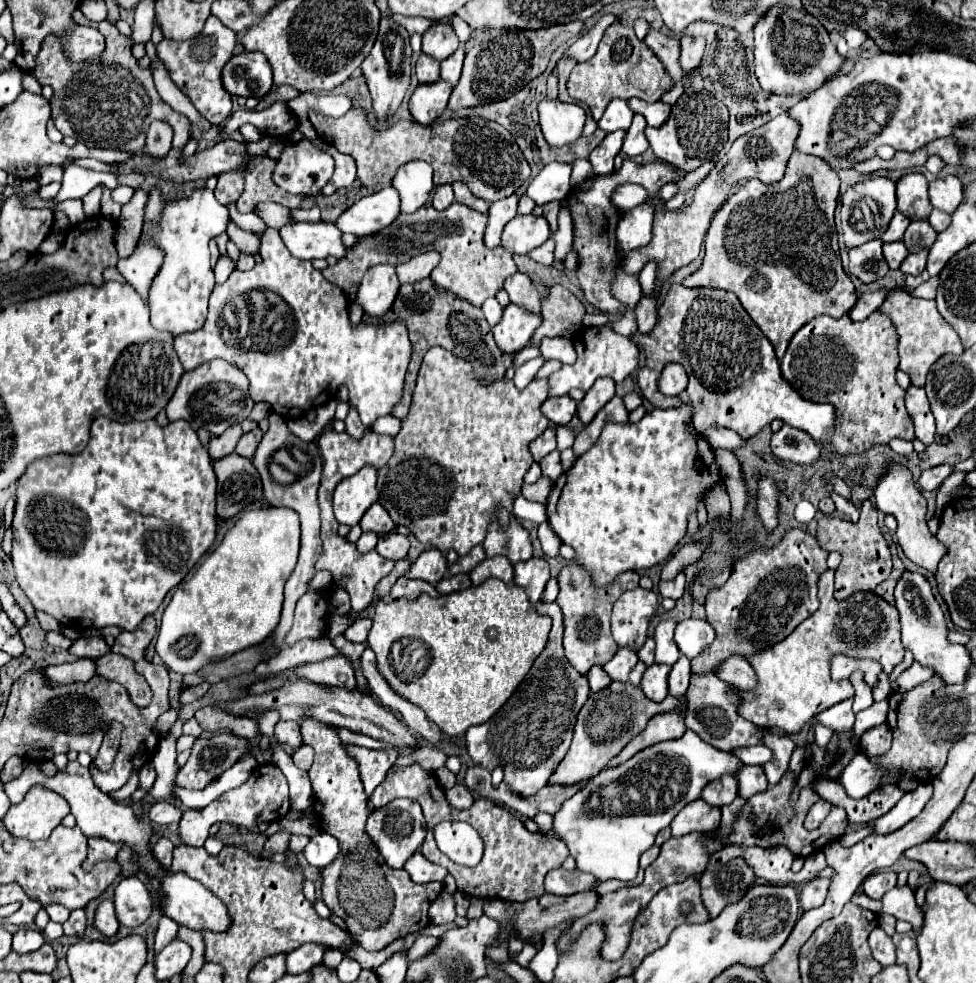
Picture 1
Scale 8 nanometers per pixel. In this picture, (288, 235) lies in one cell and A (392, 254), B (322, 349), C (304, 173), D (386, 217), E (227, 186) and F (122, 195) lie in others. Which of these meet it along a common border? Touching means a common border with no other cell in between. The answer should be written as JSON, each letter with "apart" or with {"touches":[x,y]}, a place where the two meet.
{"A":{"touches":[344,256]},"B":{"touches":[289,251]},"C":"apart","D":{"touches":[338,228]},"E":"apart","F":"apart"}

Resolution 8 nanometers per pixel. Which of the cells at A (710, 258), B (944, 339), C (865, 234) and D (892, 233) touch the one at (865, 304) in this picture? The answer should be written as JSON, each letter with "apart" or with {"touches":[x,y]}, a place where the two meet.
{"A":{"touches":[853,305]},"B":{"touches":[883,301]},"C":"apart","D":"apart"}

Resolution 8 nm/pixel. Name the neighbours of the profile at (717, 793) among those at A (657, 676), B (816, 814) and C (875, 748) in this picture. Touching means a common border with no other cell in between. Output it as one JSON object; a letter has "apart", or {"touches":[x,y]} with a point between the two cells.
{"A":"apart","B":"apart","C":"apart"}

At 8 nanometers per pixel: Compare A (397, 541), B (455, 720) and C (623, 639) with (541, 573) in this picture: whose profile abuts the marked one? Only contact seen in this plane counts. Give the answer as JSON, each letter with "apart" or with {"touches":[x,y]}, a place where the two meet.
{"A":"apart","B":{"touches":[526,594]},"C":"apart"}

